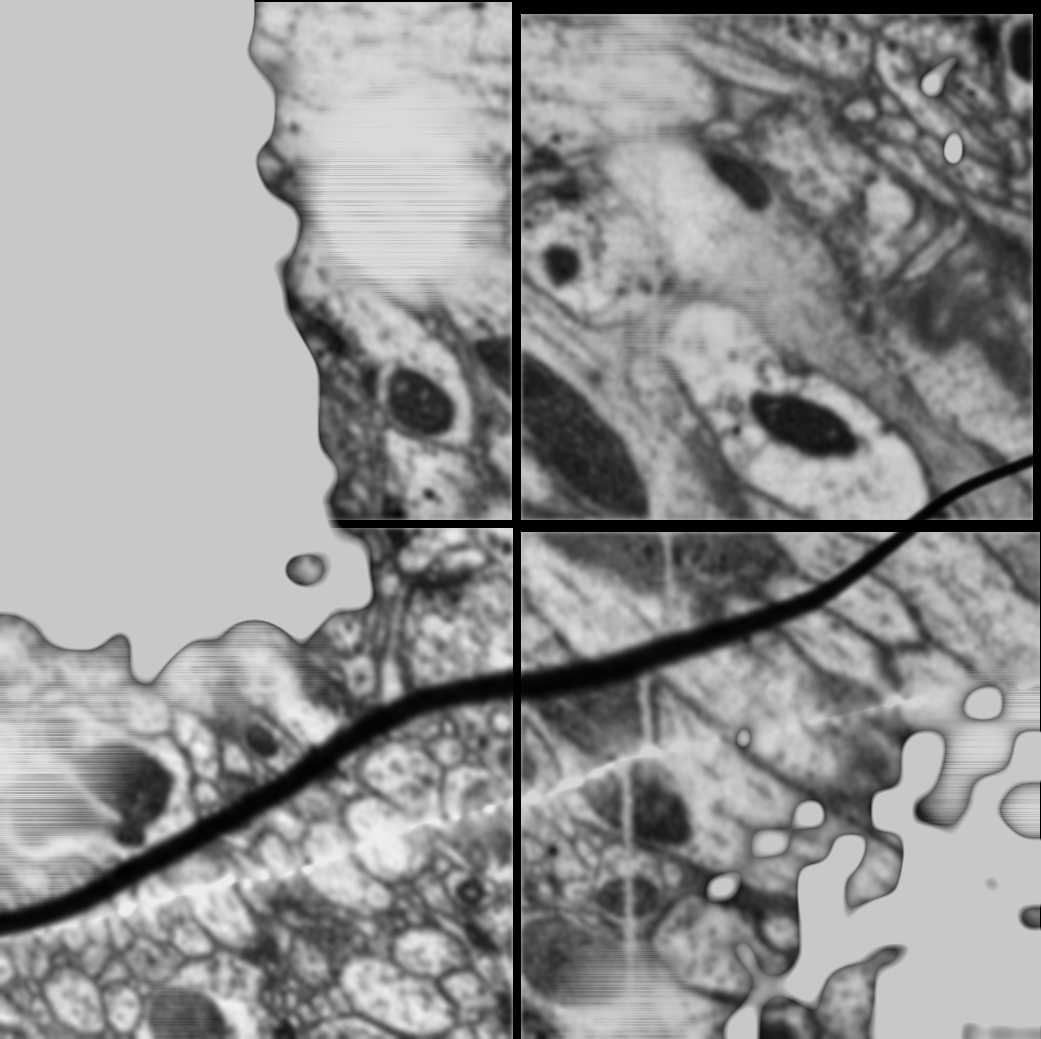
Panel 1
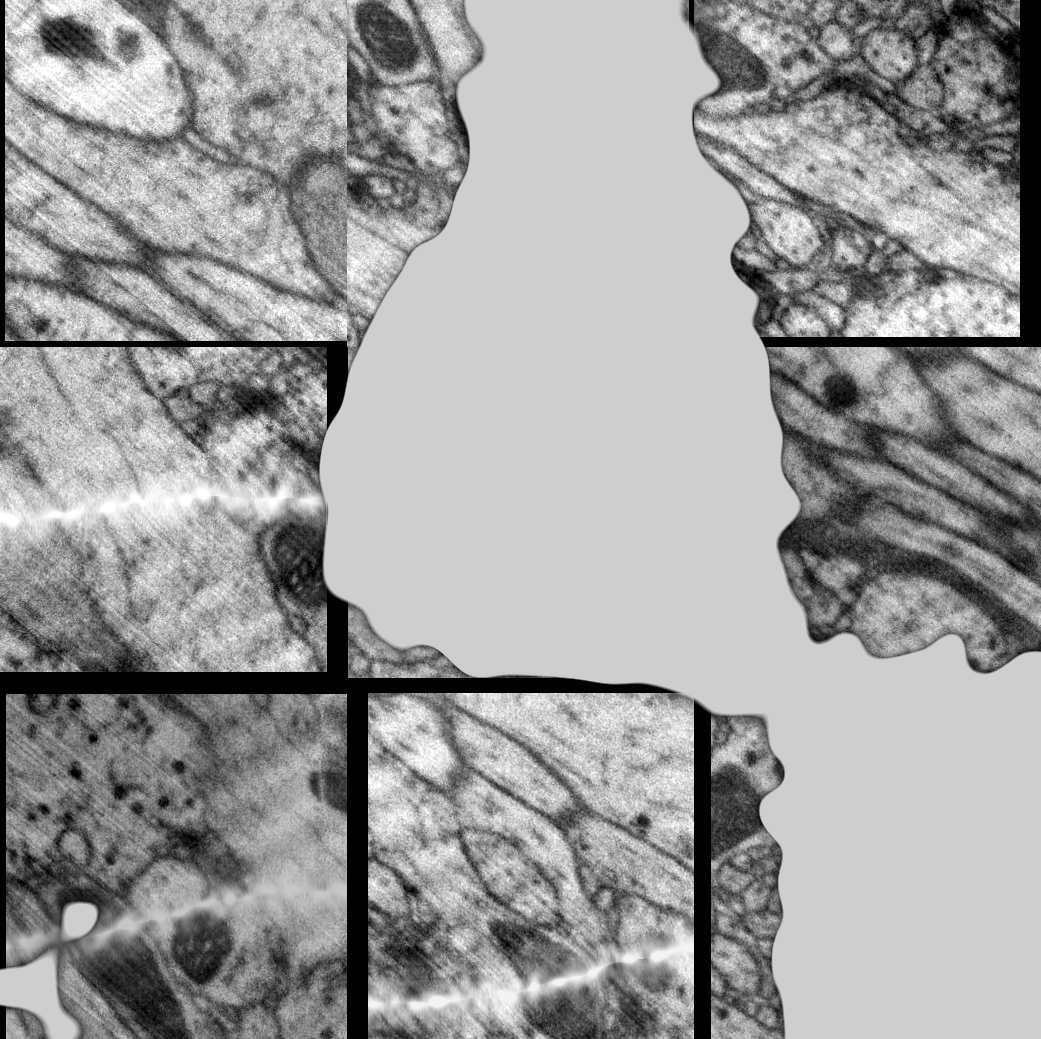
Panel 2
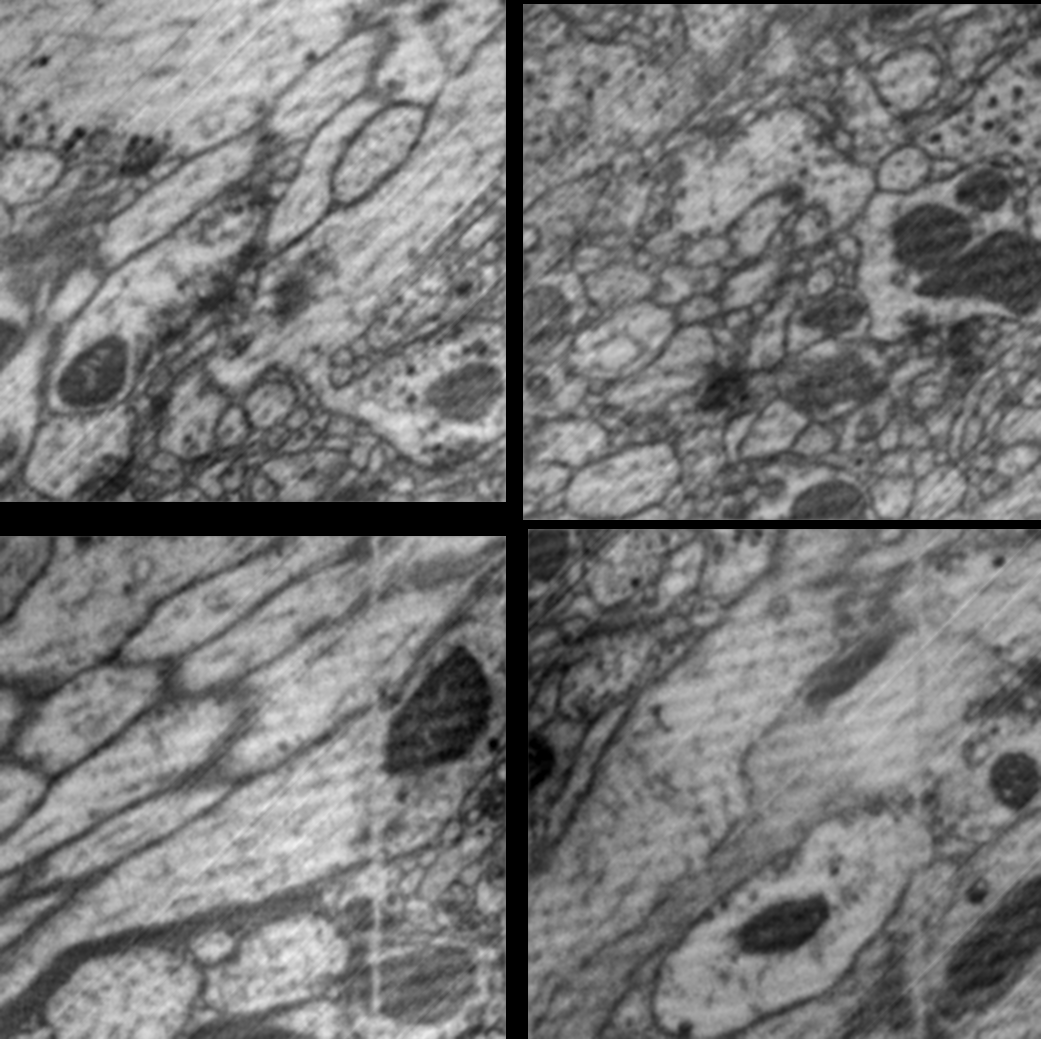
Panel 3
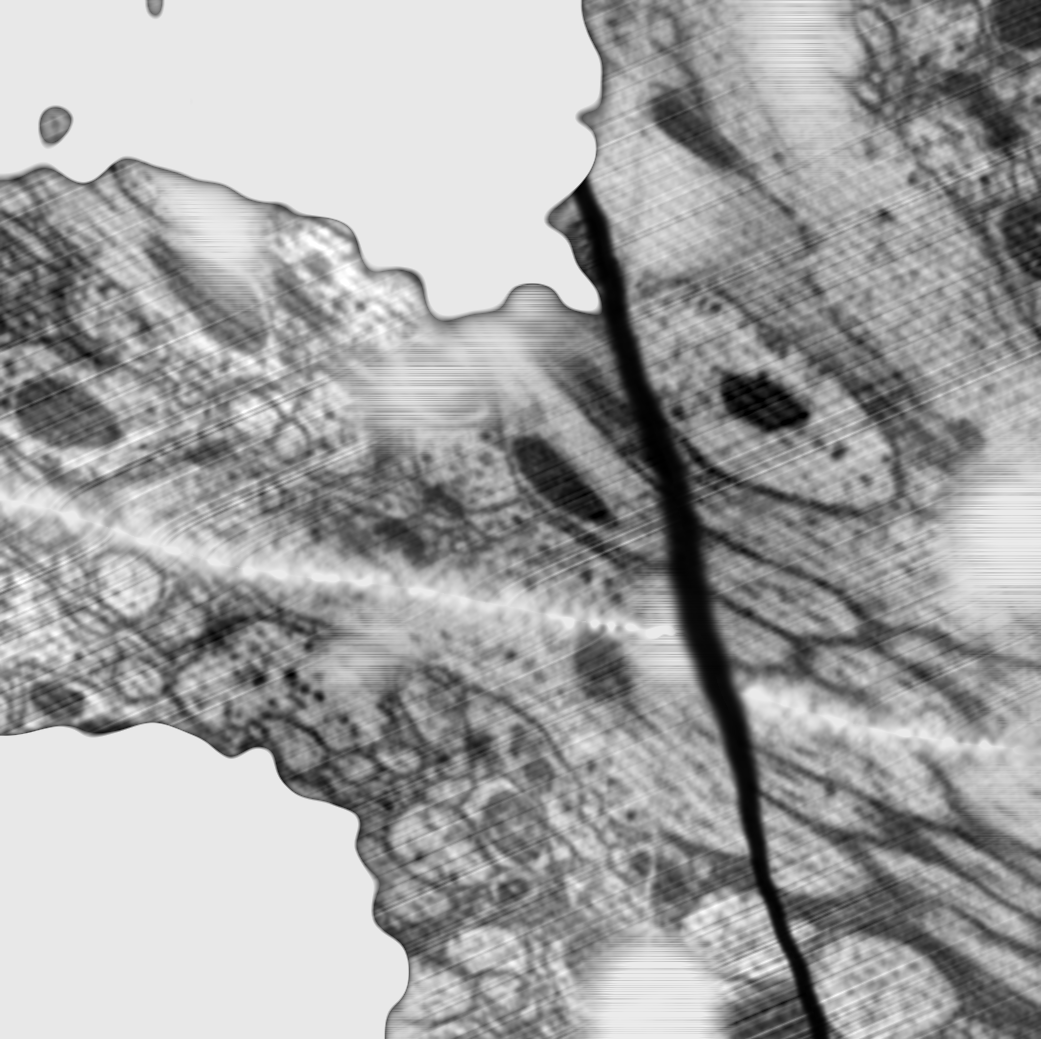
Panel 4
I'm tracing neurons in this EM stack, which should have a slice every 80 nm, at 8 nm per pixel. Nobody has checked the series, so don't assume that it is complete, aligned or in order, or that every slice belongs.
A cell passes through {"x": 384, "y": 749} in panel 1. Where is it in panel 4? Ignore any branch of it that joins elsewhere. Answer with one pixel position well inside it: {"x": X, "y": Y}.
{"x": 446, "y": 792}

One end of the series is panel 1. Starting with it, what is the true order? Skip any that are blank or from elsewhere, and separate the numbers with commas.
1, 3, 4, 2

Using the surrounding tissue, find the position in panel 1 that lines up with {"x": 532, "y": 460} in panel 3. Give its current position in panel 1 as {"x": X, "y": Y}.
{"x": 484, "y": 970}

